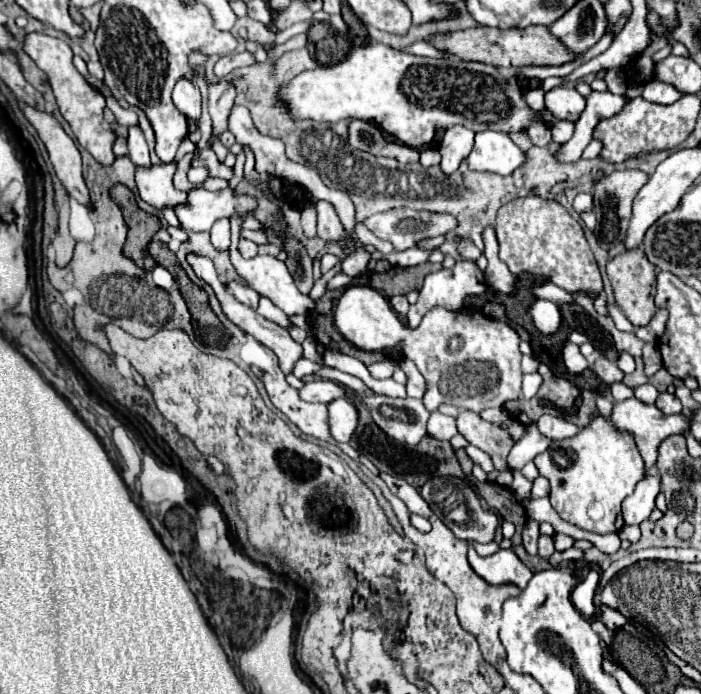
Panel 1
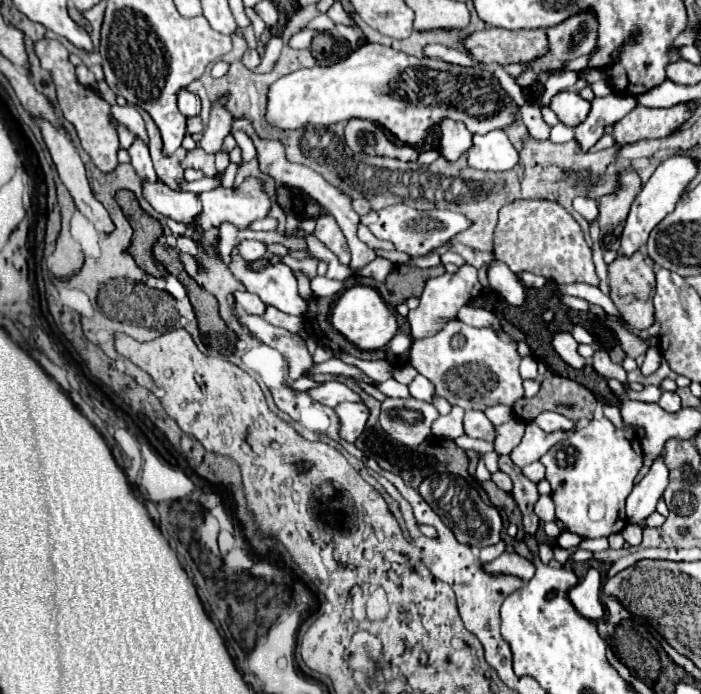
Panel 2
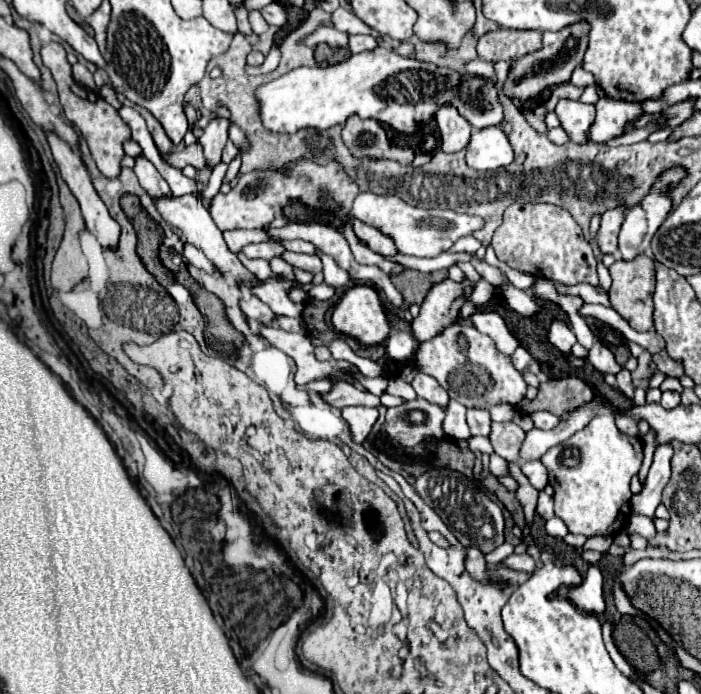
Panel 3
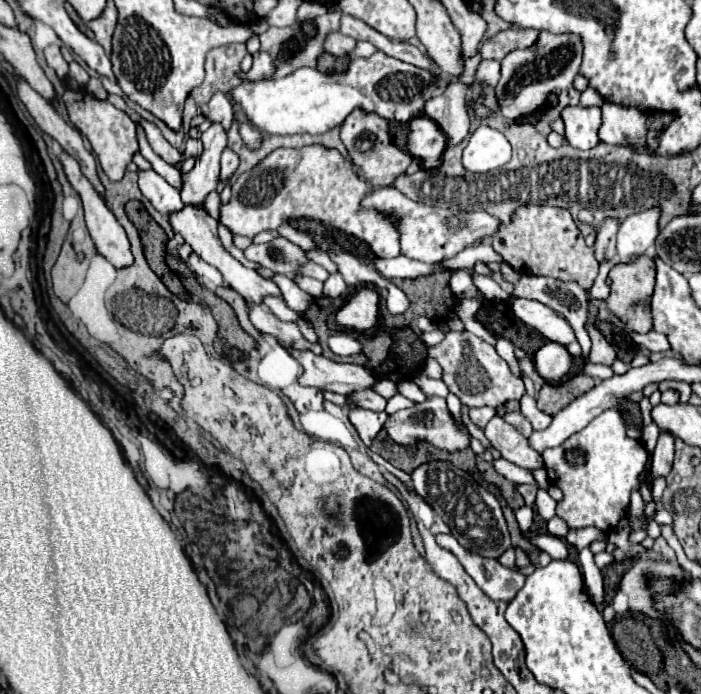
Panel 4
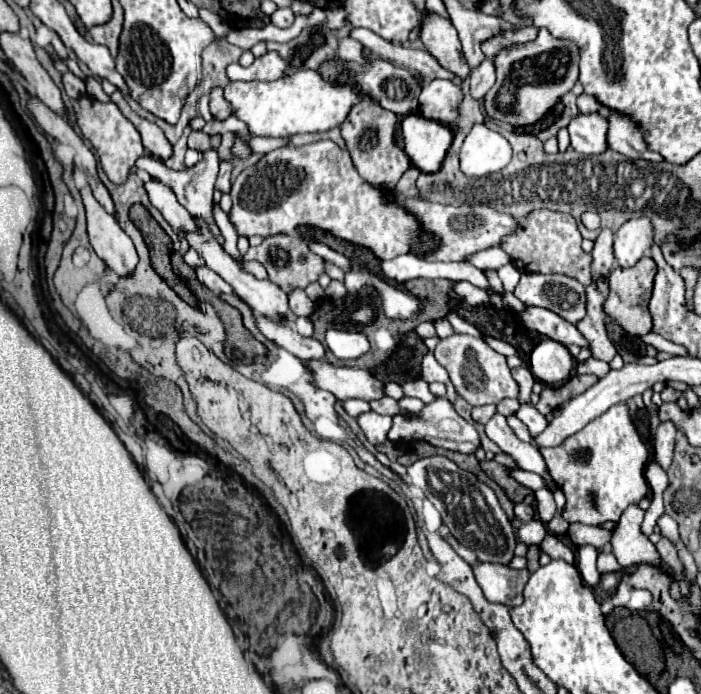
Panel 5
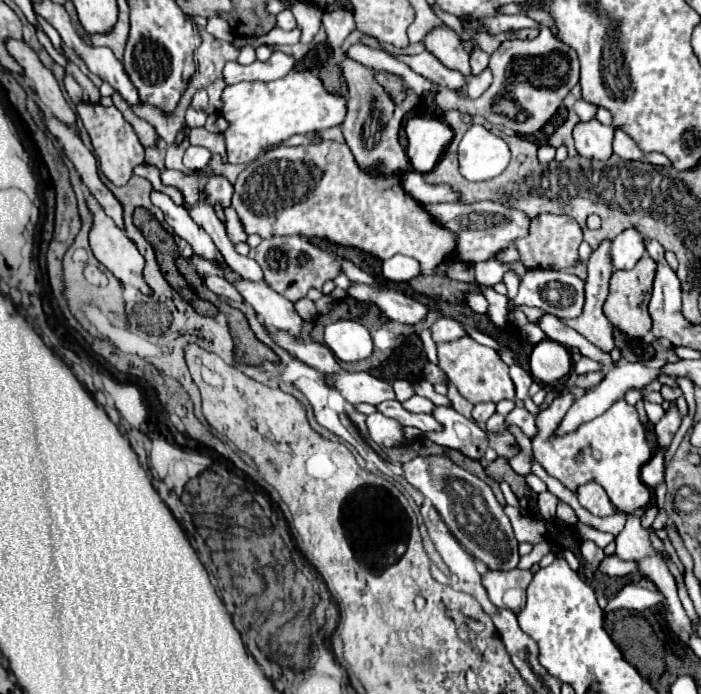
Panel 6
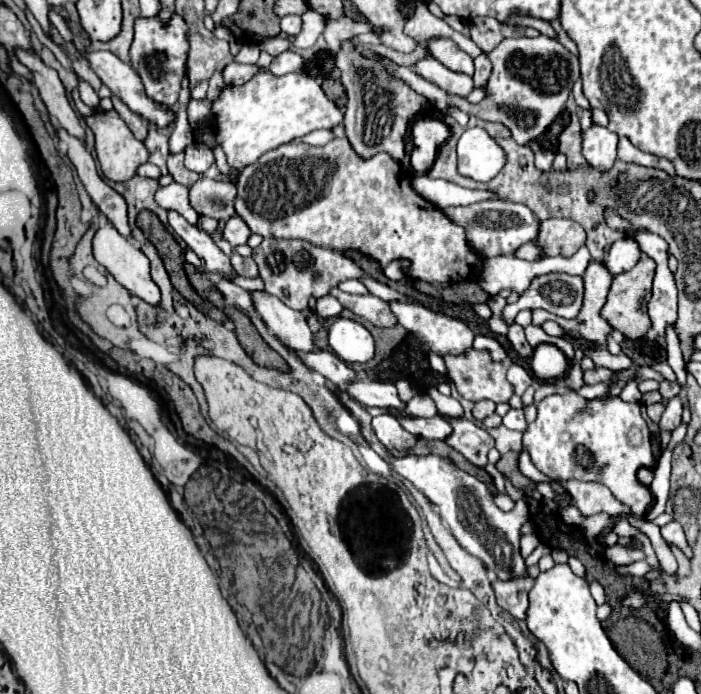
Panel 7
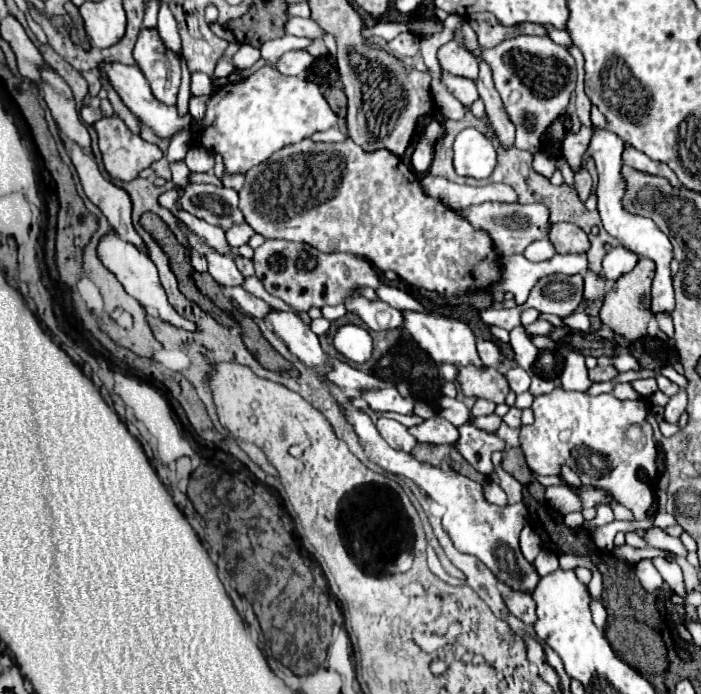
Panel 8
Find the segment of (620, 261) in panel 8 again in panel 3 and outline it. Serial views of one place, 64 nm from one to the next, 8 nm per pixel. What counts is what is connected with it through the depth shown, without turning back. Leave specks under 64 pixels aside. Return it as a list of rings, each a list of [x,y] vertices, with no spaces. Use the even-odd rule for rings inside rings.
[[[680,166],[666,170],[666,172],[654,182],[652,192],[650,192],[638,206],[634,206],[632,210],[626,212],[624,224],[622,224],[620,234],[618,234],[618,250],[620,250],[622,260],[632,260],[632,258],[636,258],[638,254],[642,254],[642,252],[650,246],[652,236],[656,234],[656,230],[660,228],[660,224],[666,220],[666,216],[670,214],[670,208],[672,208],[672,202],[670,202],[670,196],[668,196],[668,188],[670,188],[672,184],[676,184],[678,180],[682,180],[682,178],[684,178],[684,170],[682,170]]]

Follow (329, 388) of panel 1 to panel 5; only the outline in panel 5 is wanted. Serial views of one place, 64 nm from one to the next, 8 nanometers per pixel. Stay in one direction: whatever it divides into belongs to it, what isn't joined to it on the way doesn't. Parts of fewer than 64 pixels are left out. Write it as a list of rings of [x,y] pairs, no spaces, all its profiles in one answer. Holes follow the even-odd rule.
[[[388,396],[370,402],[370,406],[372,406],[372,410],[378,412],[378,414],[388,414],[388,416],[396,416],[396,414],[400,414],[400,416],[408,416],[408,418],[414,418],[414,416],[416,416],[416,414],[412,414],[412,412],[402,410],[402,408],[398,406],[398,402],[396,402],[394,398],[388,398]]]

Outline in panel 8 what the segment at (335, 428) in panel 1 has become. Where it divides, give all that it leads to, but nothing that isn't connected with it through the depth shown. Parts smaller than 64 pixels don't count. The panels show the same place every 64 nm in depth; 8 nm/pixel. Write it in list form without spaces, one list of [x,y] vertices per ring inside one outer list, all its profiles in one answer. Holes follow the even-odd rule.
[[[380,418],[376,422],[376,428],[380,432],[380,436],[396,450],[404,450],[404,452],[410,452],[414,446],[416,446],[416,438],[408,432],[406,426],[402,426],[400,422],[396,420],[390,420],[390,418]]]

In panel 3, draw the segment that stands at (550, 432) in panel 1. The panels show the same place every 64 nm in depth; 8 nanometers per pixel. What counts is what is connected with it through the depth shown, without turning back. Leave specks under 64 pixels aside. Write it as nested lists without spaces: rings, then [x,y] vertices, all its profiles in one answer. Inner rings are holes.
[[[534,412],[530,418],[532,418],[534,426],[540,430],[548,430],[548,428],[554,428],[558,424],[558,416],[554,416],[550,412]]]

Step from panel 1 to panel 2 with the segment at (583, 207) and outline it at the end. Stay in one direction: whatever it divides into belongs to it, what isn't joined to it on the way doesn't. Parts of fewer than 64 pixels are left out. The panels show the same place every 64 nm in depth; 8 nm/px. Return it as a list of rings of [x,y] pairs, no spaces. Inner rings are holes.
[[[576,198],[574,200],[574,210],[578,210],[588,222],[596,222],[598,220],[598,206],[590,198]]]

